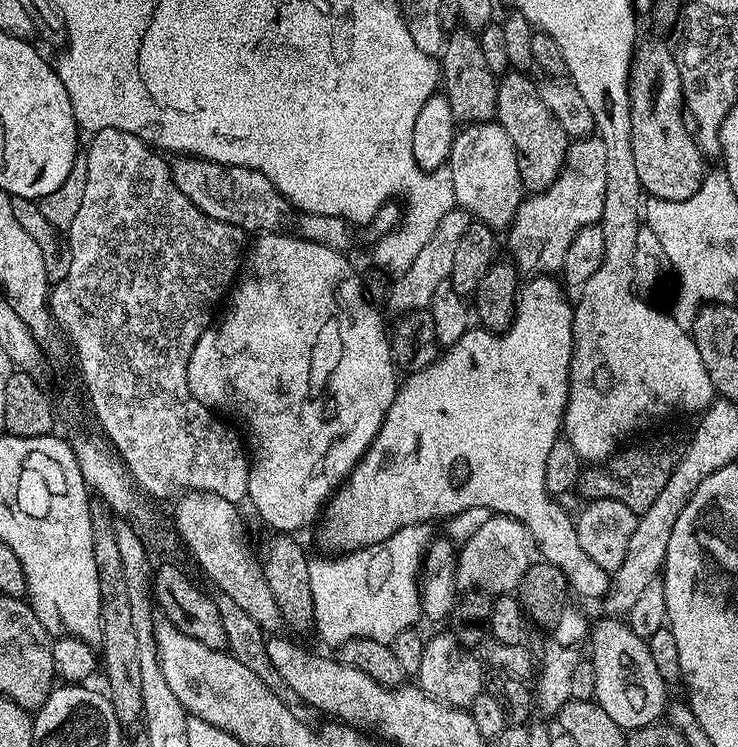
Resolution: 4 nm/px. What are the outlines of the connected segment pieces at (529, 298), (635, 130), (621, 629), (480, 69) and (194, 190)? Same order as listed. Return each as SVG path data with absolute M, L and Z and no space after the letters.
M551 275L534 276L527 282L529 284L525 288L523 285L519 289L516 316L513 318L509 328L504 332L498 333L490 332L487 328L479 326L469 327L468 332L462 334L462 338L458 338L458 342L447 345L437 355L434 363L422 370L411 373L405 379L408 381L405 384L403 381L397 387L394 402L390 406L388 413L385 414L384 421L374 438L374 442L370 442L366 454L362 454L362 458L356 463L348 479L336 489L332 499L324 506L322 519L318 524L320 540L326 547L333 548L331 550L333 553L343 554L352 552L356 548L374 546L378 542L390 538L390 534L398 534L398 530L402 530L406 526L428 524L433 522L432 520L445 519L444 521L447 521L462 510L470 510L474 506L482 506L483 508L489 508L494 514L509 516L520 521L524 529L527 530L535 551L537 548L541 552L539 555L544 562L553 564L562 572L565 576L567 587L573 593L576 591L578 595L585 596L588 600L603 601L610 587L609 572L602 570L602 566L598 566L598 562L591 560L586 554L586 550L582 550L582 545L578 543L578 530L576 529L575 519L571 515L568 517L567 510L560 505L561 501L553 498L546 490L546 457L550 452L550 446L556 440L561 439L564 427L564 411L568 405L568 375L572 365L572 347L574 346L574 330L572 329L573 305L570 300L564 297L563 290L565 291L565 289L562 287L561 281Z
M658 37L637 43L628 93L632 95L632 145L638 182L653 200L682 202L690 198L704 181L706 157L686 119L677 57Z
M604 618L601 624L593 623L590 628L592 653L590 659L594 666L594 682L596 683L596 703L618 722L625 730L644 728L655 725L664 712L664 703L668 700L669 685L665 684L662 674L654 666L654 658L650 658L647 639L634 634L627 623L616 618Z
M463 26L447 33L438 63L442 73L442 95L449 100L454 120L464 126L489 123L496 114L498 77L486 66L479 35Z
M187 154L177 155L171 161L170 167L174 186L178 186L178 190L182 190L182 194L186 194L186 198L190 198L190 202L194 202L194 206L198 206L198 210L202 210L202 214L206 214L218 222L226 222L230 226L241 228L246 234L267 234L285 227L284 219L287 218L288 212L290 213L290 205L284 195L276 189L274 182L270 182L270 178L266 178L266 174L258 174L258 170L219 164L213 160L203 160L201 156Z

